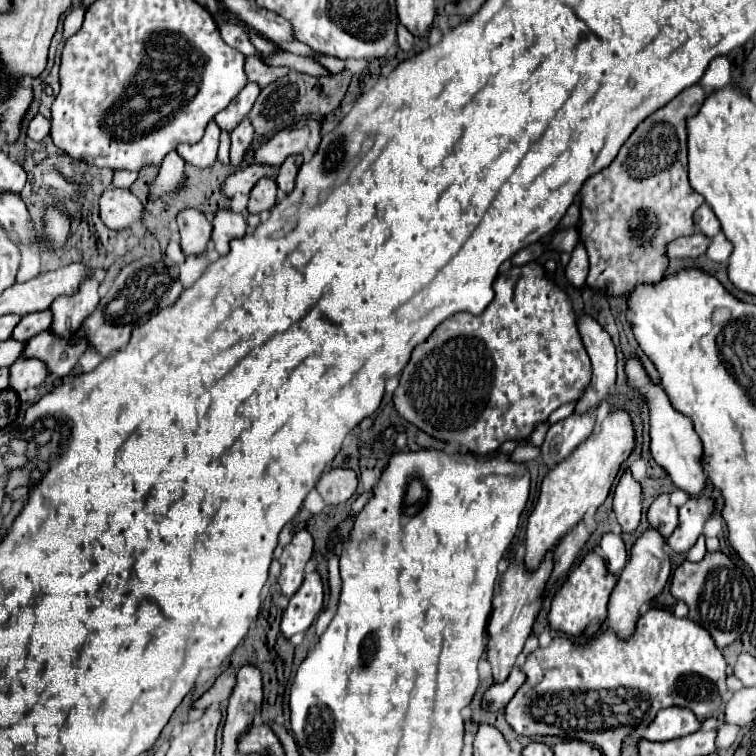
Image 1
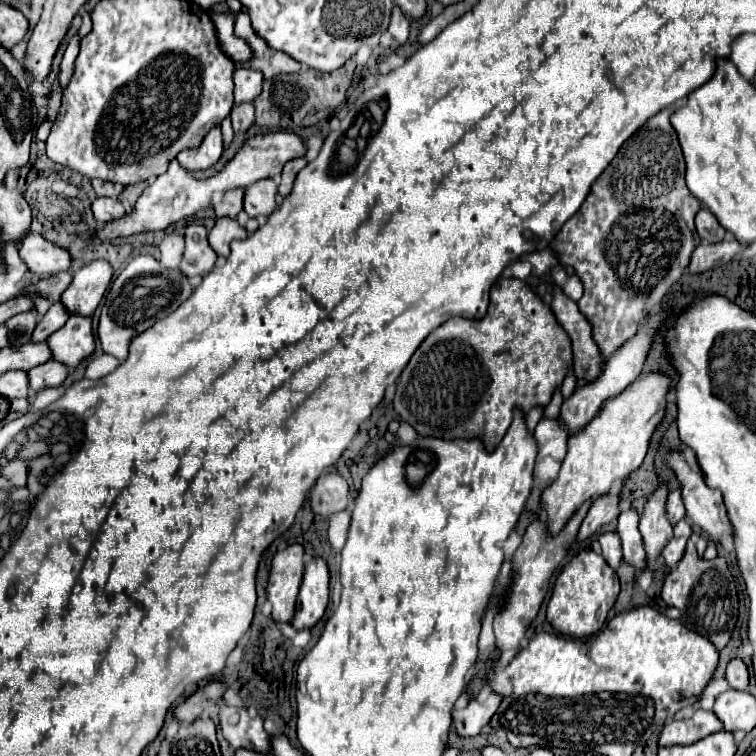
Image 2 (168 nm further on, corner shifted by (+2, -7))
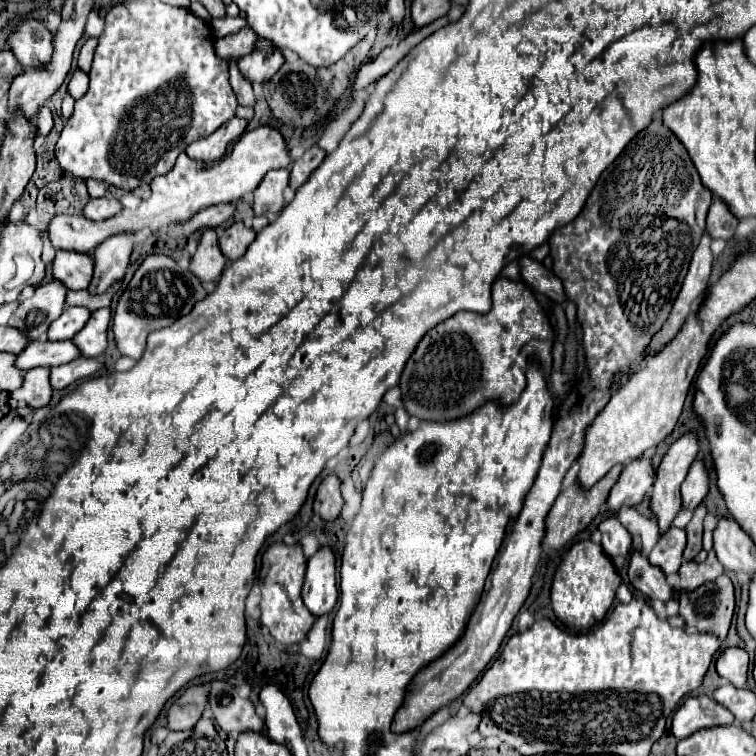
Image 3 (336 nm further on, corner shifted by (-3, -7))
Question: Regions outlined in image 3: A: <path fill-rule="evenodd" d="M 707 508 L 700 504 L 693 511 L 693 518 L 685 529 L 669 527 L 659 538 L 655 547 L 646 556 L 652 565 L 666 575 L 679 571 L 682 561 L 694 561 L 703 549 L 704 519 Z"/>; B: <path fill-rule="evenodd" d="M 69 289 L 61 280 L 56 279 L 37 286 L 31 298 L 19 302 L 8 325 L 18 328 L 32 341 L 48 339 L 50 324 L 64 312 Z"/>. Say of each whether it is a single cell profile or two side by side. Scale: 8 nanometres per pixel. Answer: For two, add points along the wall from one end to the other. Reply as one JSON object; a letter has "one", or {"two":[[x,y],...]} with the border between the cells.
{"A":{"two":[[684,529],[686,539],[682,551],[683,559]]},"B":"one"}

